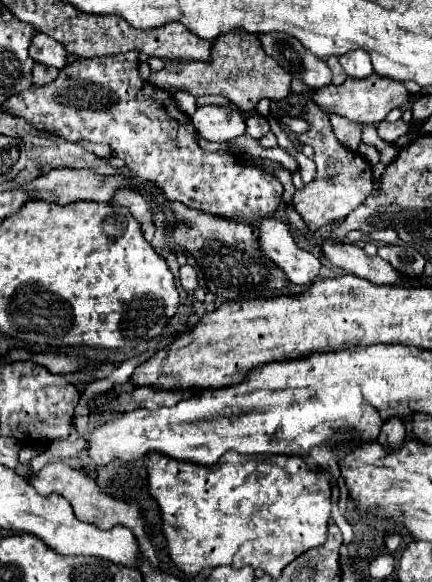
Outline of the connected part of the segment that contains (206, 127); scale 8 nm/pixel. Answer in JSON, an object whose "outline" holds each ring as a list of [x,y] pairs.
{"outline":[[[202,106],[194,112],[192,124],[198,134],[210,142],[228,142],[246,130],[240,112],[230,106]]]}

